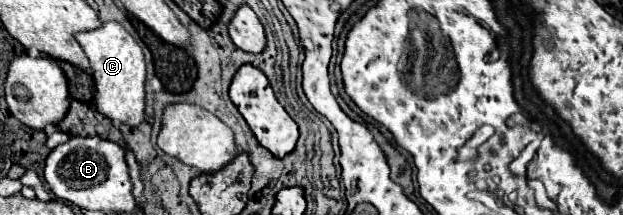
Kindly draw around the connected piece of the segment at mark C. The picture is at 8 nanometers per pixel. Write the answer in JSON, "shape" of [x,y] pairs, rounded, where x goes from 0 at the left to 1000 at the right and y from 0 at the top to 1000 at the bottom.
{"shape":[[[185,98],[165,107],[149,144],[124,153],[120,181],[127,181],[127,209],[146,284],[143,349],[149,367],[149,451],[143,498],[181,572],[223,581],[233,498],[233,274],[220,191]]]}

